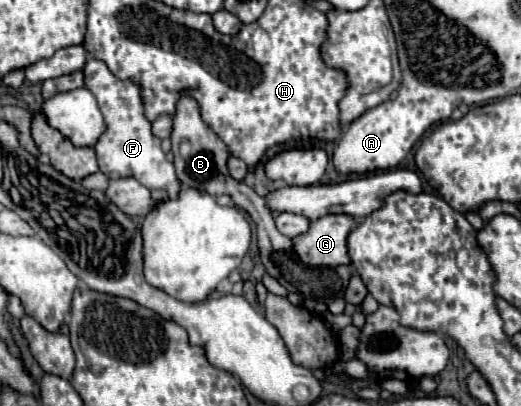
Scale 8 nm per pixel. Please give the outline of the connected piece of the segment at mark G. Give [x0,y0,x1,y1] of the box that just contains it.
[293,214,359,266]

